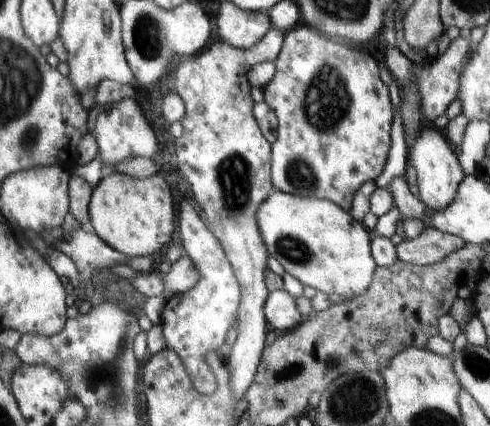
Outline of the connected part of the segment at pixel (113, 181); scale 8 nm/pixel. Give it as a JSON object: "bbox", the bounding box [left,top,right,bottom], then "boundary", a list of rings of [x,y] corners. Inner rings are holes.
{"bbox":[88,173,178,258],"boundary":[[[105,173],[92,189],[88,210],[95,233],[113,249],[131,258],[157,253],[171,244],[178,233],[178,208],[173,203],[171,187],[158,173],[141,180],[125,174]]]}

